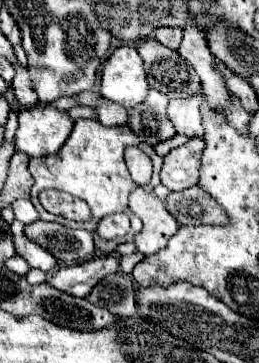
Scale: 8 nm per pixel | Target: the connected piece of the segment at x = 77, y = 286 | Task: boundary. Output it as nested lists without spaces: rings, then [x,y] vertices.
[[[113,254],[109,256],[99,256],[93,258],[89,262],[81,262],[81,264],[69,264],[59,268],[53,278],[49,280],[53,288],[65,292],[65,294],[73,294],[79,298],[85,298],[89,294],[89,290],[107,274],[113,274],[119,270],[119,262]]]

